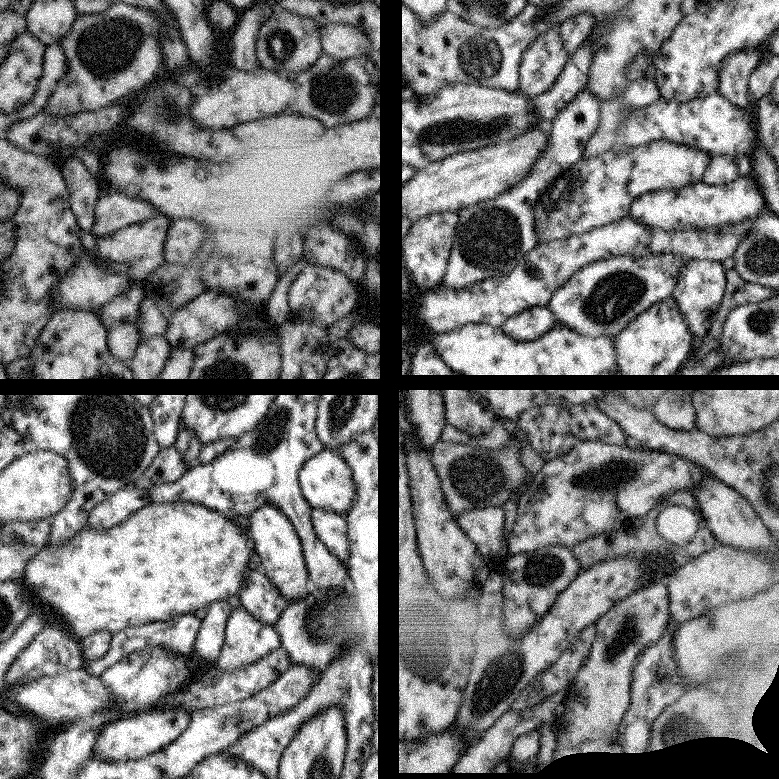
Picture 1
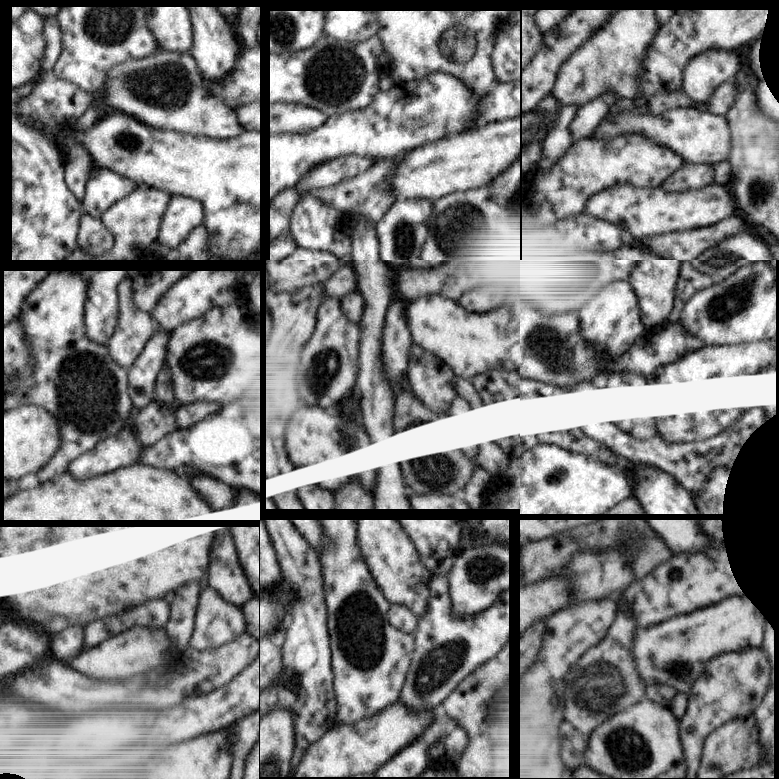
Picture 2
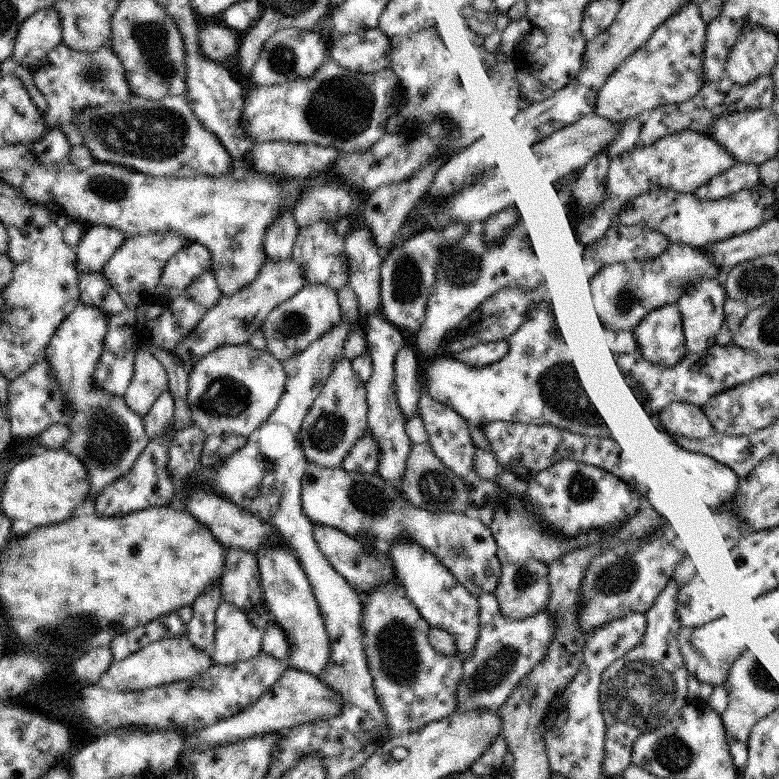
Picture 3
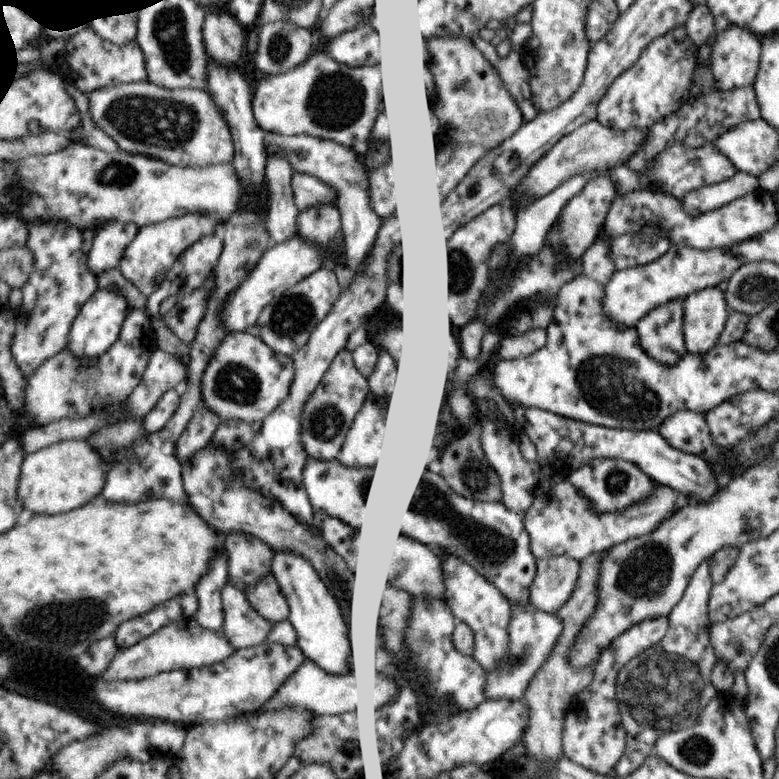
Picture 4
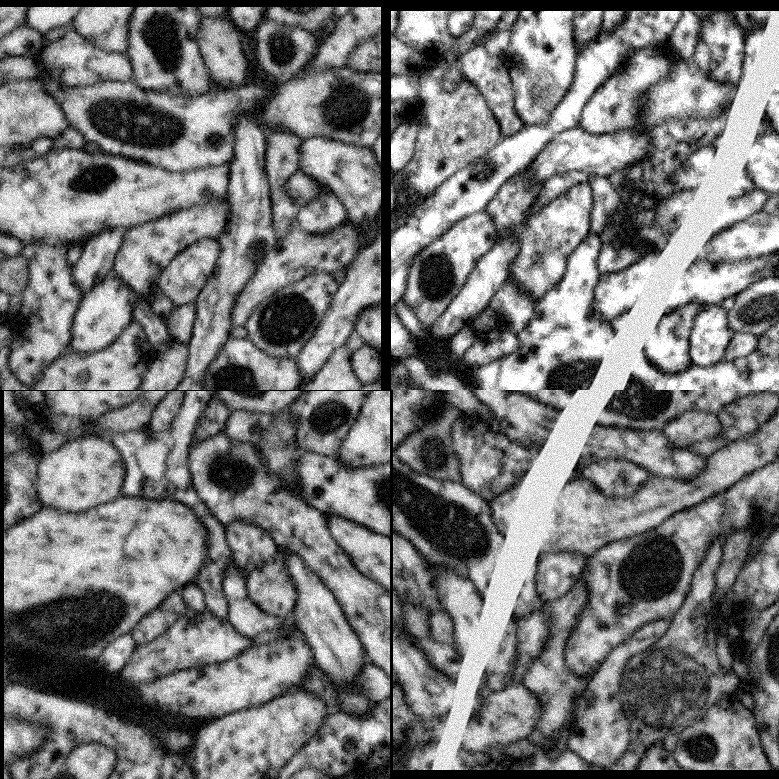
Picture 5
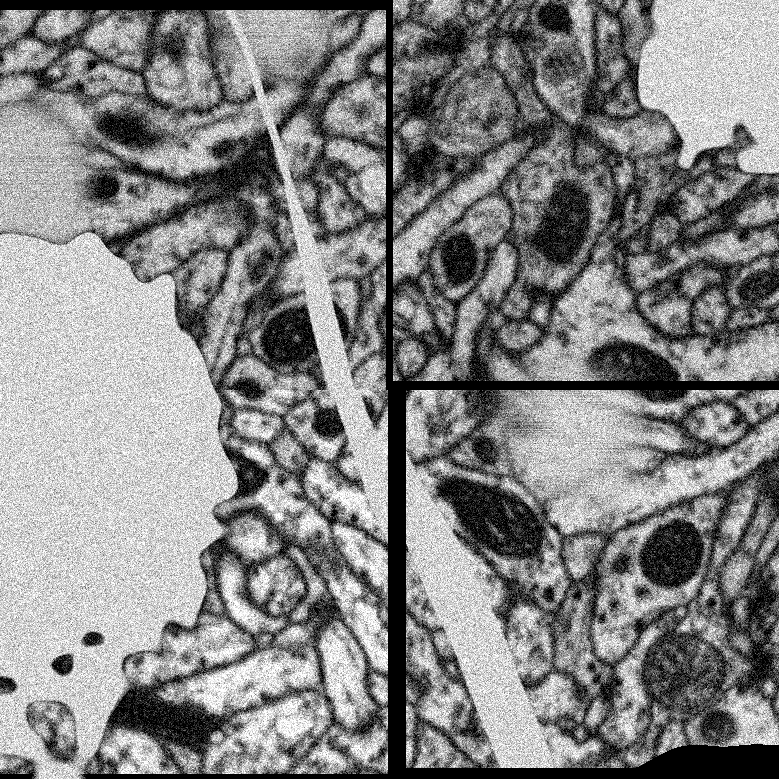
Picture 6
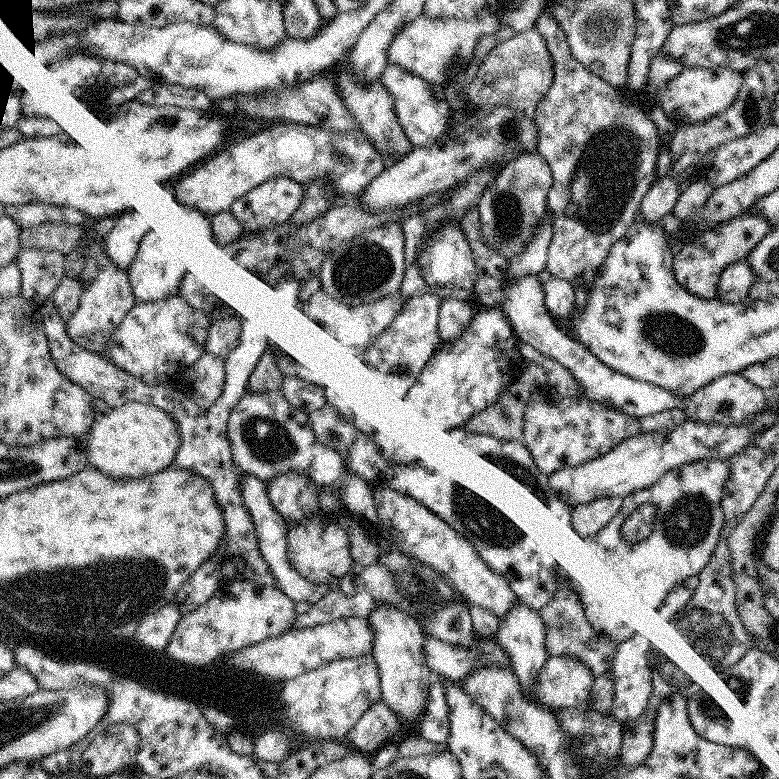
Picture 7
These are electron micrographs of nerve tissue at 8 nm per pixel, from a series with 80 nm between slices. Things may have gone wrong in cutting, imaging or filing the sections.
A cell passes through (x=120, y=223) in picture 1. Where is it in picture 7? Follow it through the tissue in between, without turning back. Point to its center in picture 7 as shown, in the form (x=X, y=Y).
(x=122, y=246)

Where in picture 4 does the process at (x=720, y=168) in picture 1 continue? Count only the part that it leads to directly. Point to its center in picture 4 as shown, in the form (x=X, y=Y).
(x=707, y=198)

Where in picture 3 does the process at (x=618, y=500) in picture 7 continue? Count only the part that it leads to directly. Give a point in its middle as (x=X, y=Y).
(x=524, y=588)

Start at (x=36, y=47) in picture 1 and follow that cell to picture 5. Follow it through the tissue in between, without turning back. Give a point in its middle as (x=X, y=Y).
(x=18, y=113)

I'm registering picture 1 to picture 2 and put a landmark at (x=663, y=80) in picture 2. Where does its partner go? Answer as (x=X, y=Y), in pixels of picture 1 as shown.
(x=695, y=74)

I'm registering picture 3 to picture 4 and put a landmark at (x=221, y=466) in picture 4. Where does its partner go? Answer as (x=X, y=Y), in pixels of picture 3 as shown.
(x=217, y=477)

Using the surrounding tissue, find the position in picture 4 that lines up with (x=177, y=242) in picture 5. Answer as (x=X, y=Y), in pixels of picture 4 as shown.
(x=183, y=239)

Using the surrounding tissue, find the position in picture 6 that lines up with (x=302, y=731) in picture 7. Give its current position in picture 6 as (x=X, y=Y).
(x=259, y=764)

